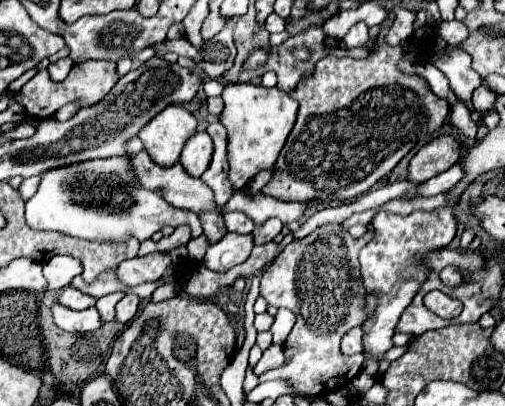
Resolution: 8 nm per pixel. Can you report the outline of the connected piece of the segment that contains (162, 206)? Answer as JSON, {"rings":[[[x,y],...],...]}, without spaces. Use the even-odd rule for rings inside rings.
{"rings":[[[116,156],[116,158],[108,158],[108,160],[86,160],[86,162],[78,162],[78,164],[74,164],[74,166],[62,166],[62,168],[54,168],[54,170],[46,170],[46,172],[42,172],[42,176],[40,176],[40,184],[38,184],[38,190],[36,190],[36,194],[30,198],[30,200],[26,200],[26,224],[30,226],[30,228],[36,228],[36,230],[58,230],[58,232],[62,232],[62,234],[68,234],[68,236],[76,236],[76,238],[84,238],[84,240],[94,240],[94,242],[112,242],[112,244],[124,244],[124,242],[128,242],[130,238],[136,238],[138,242],[144,242],[144,240],[148,240],[154,232],[152,232],[152,224],[142,224],[142,222],[146,222],[146,220],[156,220],[158,222],[158,226],[160,228],[164,228],[164,226],[174,226],[174,228],[178,228],[178,226],[188,226],[190,230],[192,230],[192,238],[198,238],[200,234],[202,234],[202,224],[200,224],[200,218],[198,218],[198,214],[194,214],[194,212],[188,212],[188,210],[178,210],[178,208],[174,208],[174,206],[170,206],[164,198],[162,198],[162,194],[158,194],[158,190],[146,190],[146,188],[142,188],[142,186],[138,186],[138,182],[136,182],[136,178],[134,178],[134,170],[130,170],[130,158],[128,156]],[[108,176],[112,176],[112,178],[118,178],[120,180],[120,184],[122,186],[128,186],[128,194],[134,198],[134,204],[126,210],[126,212],[116,212],[116,210],[112,210],[112,208],[98,208],[98,204],[90,204],[88,200],[86,200],[86,196],[84,196],[84,192],[78,192],[78,194],[74,194],[74,192],[64,192],[64,190],[68,190],[70,186],[74,186],[76,182],[80,182],[80,180],[88,180],[88,182],[96,182],[96,180],[104,180],[104,178],[108,178]]]}

